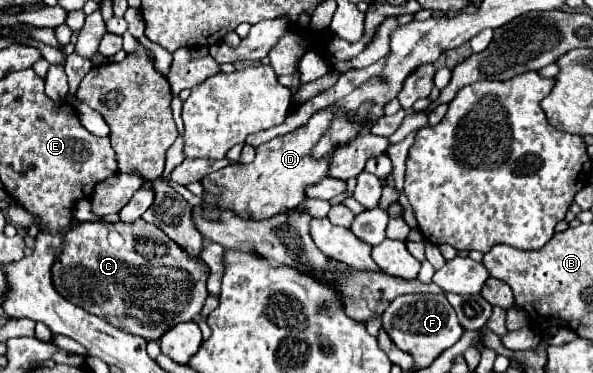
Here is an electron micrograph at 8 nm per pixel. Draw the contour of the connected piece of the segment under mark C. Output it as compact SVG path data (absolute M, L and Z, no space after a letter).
M142 218L132 224L88 222L70 230L66 234L66 248L52 266L52 278L56 290L72 304L104 318L122 332L142 336L146 340L158 340L158 336L164 336L168 328L194 320L208 298L208 266L198 256L188 256L188 252L172 242L160 228L144 222Z

